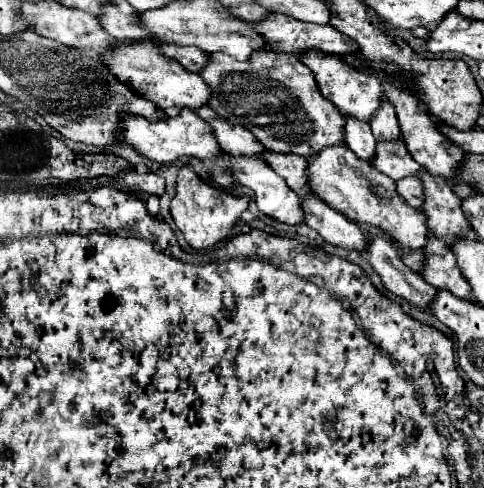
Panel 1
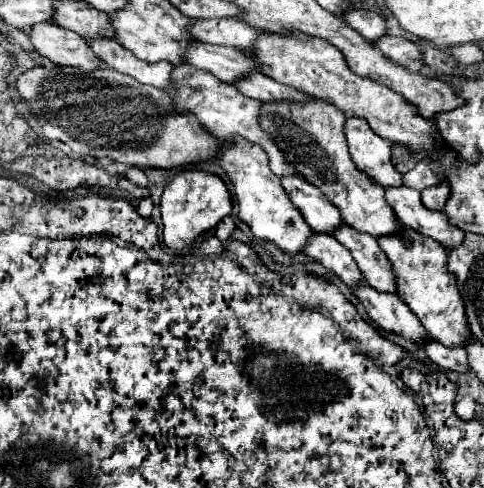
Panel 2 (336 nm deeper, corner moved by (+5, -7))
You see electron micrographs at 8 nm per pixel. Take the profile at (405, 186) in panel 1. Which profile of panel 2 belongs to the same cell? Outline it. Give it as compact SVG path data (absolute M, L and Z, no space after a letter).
M437 185L437 187L429 187L421 193L423 205L427 209L433 211L443 211L443 205L447 203L447 193L451 193L451 189L447 189L447 185Z

